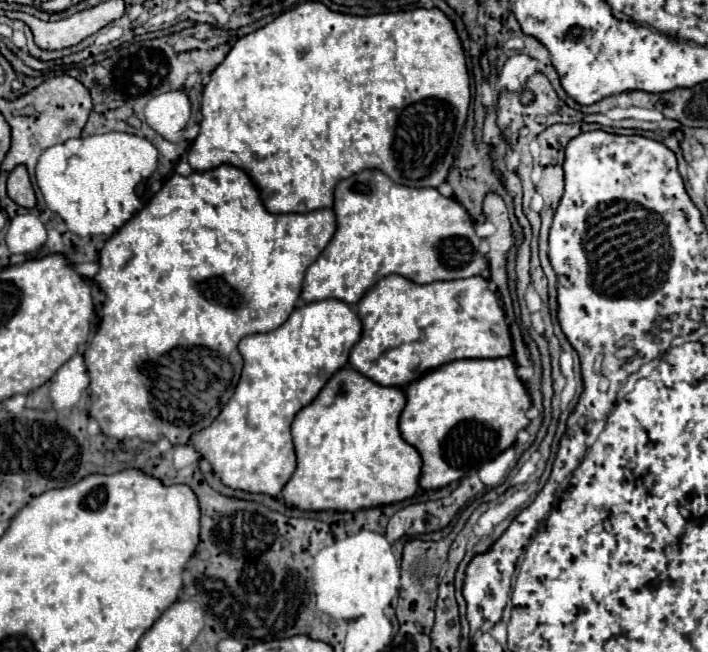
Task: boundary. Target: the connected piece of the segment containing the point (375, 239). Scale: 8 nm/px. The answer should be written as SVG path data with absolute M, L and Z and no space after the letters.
M364 170L340 180L334 192L336 234L318 260L306 270L300 298L304 302L318 302L336 298L346 304L356 304L366 290L388 274L404 276L416 284L430 284L436 280L456 280L478 276L488 262L480 252L480 238L472 228L472 218L454 198L442 196L436 188L410 188L392 182L380 170Z

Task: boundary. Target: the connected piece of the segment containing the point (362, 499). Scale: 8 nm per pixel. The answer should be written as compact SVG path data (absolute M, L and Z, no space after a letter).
M352 366L340 368L320 394L294 416L292 440L296 448L296 470L282 488L284 502L300 510L354 512L358 508L374 508L412 498L418 490L422 458L416 448L400 436L398 418L404 406L406 396L400 388L380 386L366 376L360 376Z

